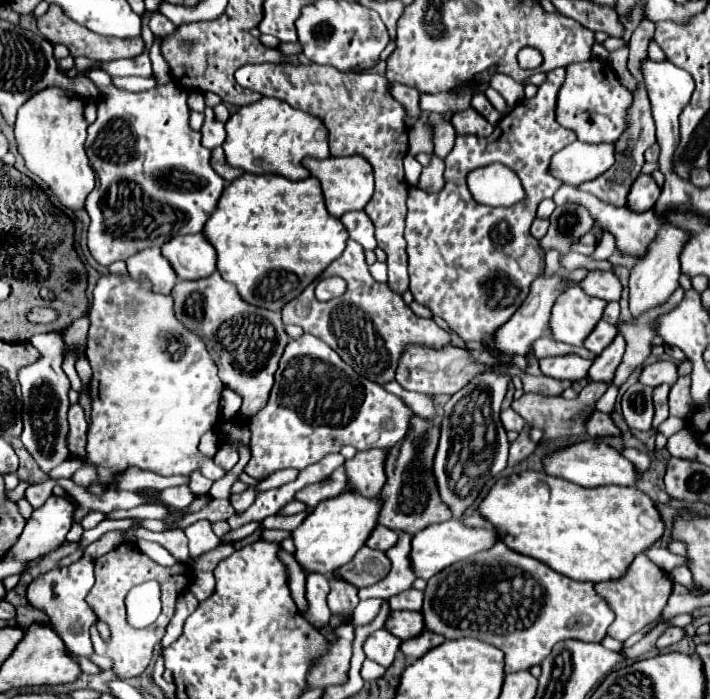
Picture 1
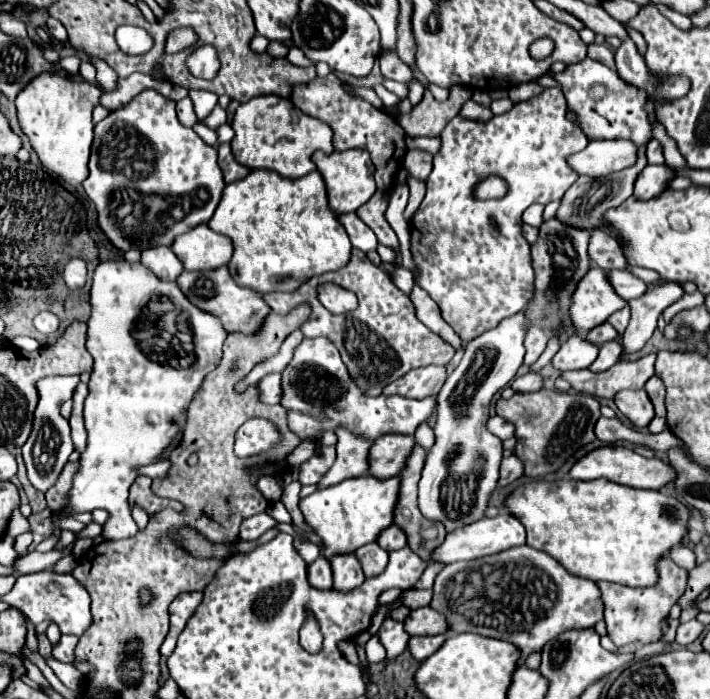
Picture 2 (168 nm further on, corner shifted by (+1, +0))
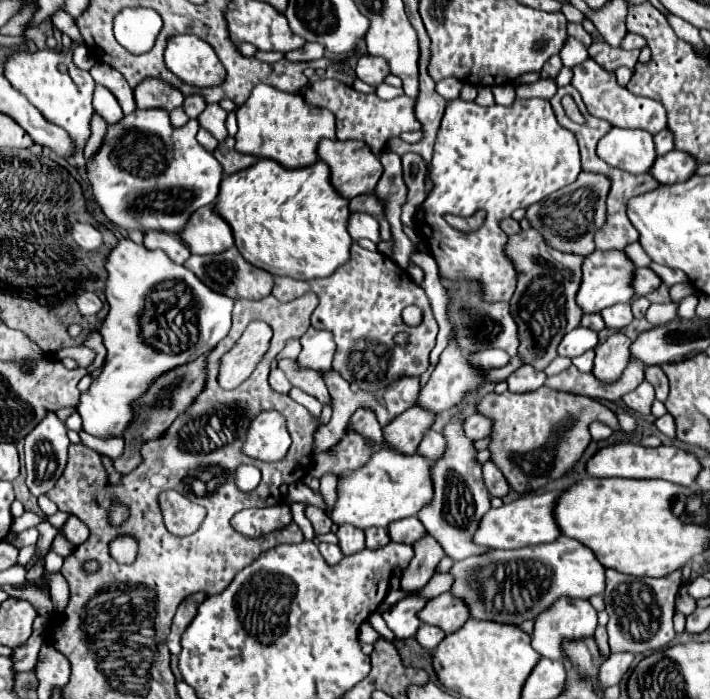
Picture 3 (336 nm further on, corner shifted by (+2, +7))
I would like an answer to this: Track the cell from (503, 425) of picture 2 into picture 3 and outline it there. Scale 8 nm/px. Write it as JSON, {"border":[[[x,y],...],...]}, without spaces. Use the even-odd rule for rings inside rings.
{"border":[[[473,414],[473,416],[465,418],[463,430],[465,430],[467,438],[473,438],[473,440],[487,438],[489,432],[491,432],[491,420],[485,418],[485,416],[481,416],[481,414]]]}

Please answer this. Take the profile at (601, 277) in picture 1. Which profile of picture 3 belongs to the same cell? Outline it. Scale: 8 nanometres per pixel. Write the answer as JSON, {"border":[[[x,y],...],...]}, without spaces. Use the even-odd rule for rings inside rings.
{"border":[[[637,268],[633,278],[633,288],[637,296],[647,296],[649,292],[657,290],[661,284],[661,278],[651,268]]]}

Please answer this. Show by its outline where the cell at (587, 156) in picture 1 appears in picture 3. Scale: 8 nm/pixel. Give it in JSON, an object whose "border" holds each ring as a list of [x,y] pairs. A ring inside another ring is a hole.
{"border":[[[613,128],[599,140],[597,156],[629,174],[647,174],[657,158],[653,136],[647,130]]]}

